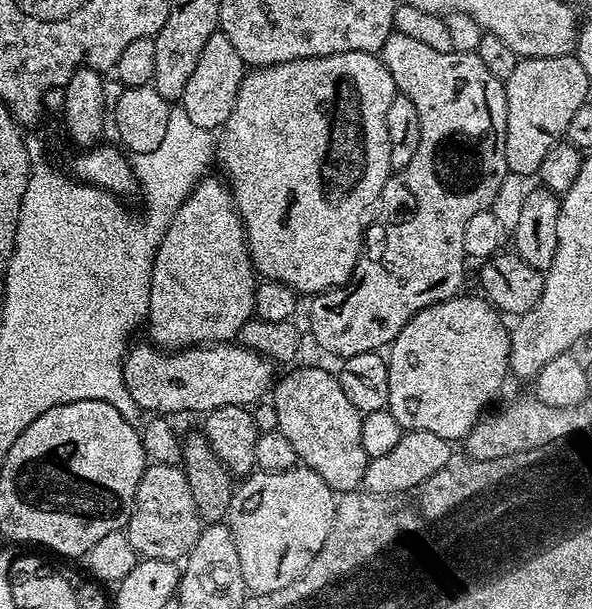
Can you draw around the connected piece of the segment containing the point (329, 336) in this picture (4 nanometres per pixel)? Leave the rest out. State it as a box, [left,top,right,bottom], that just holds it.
[308,31,508,359]

